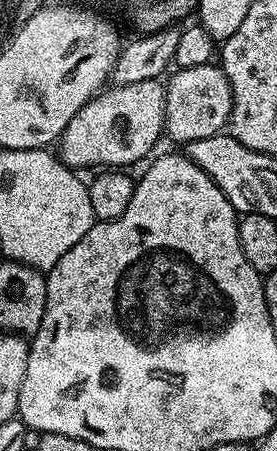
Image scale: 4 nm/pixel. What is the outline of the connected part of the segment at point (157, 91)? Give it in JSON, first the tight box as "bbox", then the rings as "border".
{"bbox":[62,79,166,171],"border":[[[158,79],[103,88],[95,93],[92,100],[84,103],[76,115],[72,115],[68,127],[62,132],[62,164],[75,171],[83,171],[93,165],[130,167],[126,165],[134,165],[142,160],[145,162],[155,152],[154,144],[163,140],[165,106],[166,86]]]}

